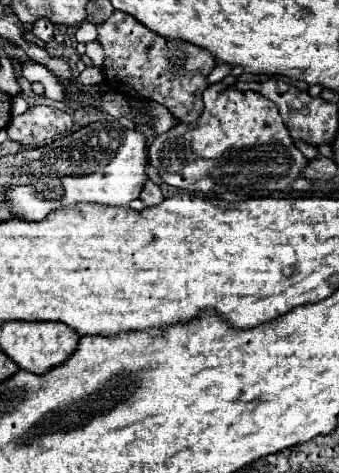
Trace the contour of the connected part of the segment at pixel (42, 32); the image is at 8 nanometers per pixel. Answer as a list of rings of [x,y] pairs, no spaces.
[[[37,19],[33,23],[33,35],[45,43],[51,43],[53,41],[53,33],[55,33],[55,25],[47,19]]]

